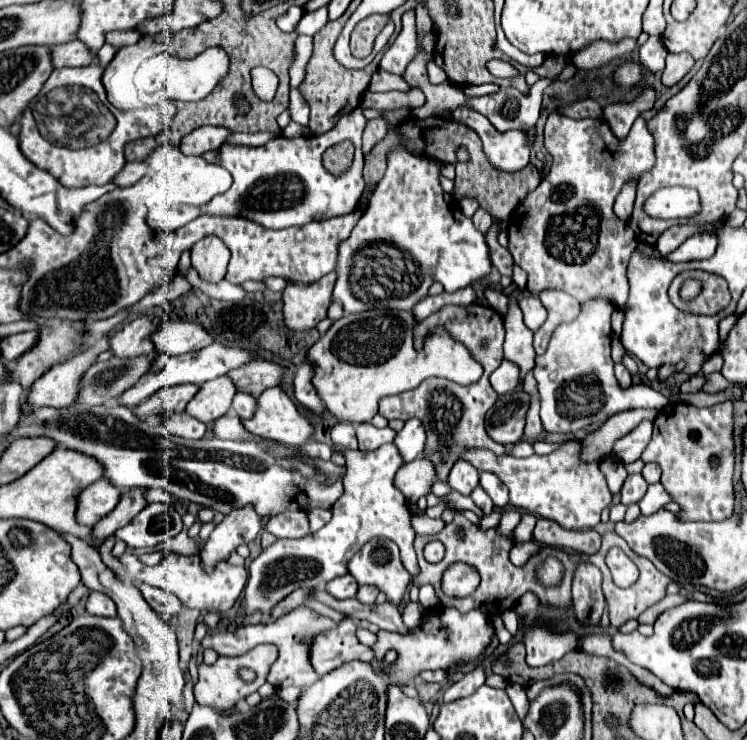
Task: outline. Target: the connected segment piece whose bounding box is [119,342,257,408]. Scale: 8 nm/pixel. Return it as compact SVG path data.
M211 344L203 350L197 350L197 352L189 352L189 354L181 354L181 356L167 356L167 354L161 354L161 358L155 360L155 364L151 366L149 374L145 374L133 388L129 388L127 392L123 392L119 396L119 402L123 406L137 406L139 402L143 402L145 398L153 396L157 390L165 388L165 386L175 386L175 384L185 384L185 382L191 382L191 384L203 384L203 382L209 382L213 378L219 378L219 376L225 376L229 370L235 370L239 366L245 366L249 362L257 360L257 356L251 352L251 350L245 350L245 348L233 348L233 346L223 346L223 344Z

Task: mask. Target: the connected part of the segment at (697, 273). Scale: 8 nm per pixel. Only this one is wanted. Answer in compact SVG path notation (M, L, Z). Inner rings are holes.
M685 270L683 274L677 274L675 280L669 286L669 298L671 298L675 308L683 312L689 312L689 314L703 315L717 314L731 300L729 290L727 290L727 282L723 278L719 278L717 274L711 274L711 272L705 272L705 270ZM687 278L701 280L703 282L703 292L701 292L699 298L695 298L691 302L681 302L679 288L683 284L683 280L687 280Z

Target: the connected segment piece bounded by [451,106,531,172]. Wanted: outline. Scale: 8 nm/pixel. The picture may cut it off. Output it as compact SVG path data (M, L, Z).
M469 106L455 108L451 112L451 120L477 132L477 136L483 140L483 150L485 150L487 158L497 168L507 170L507 172L515 172L515 170L521 170L529 164L531 152L527 148L527 140L525 140L523 130L499 132L485 116L471 110Z

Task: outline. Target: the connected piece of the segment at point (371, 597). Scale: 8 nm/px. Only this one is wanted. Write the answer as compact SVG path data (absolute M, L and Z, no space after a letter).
M359 586L359 592L357 592L357 600L363 602L363 604L375 604L375 598L377 598L377 590L375 586Z

